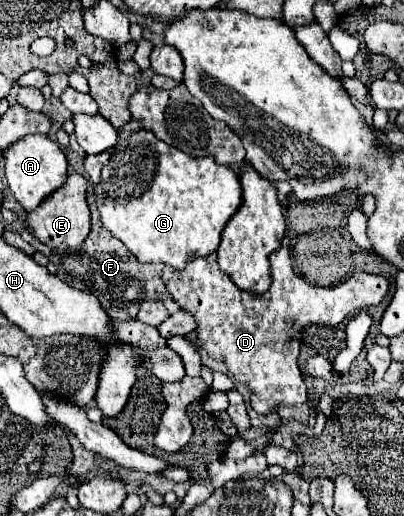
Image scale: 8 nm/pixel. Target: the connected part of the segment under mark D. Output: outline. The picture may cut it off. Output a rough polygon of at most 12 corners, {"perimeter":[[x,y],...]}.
{"perimeter":[[216,253],[162,279],[224,357],[254,411],[306,402],[302,327],[378,305],[388,279],[298,277],[270,255],[272,287],[240,291]]}

